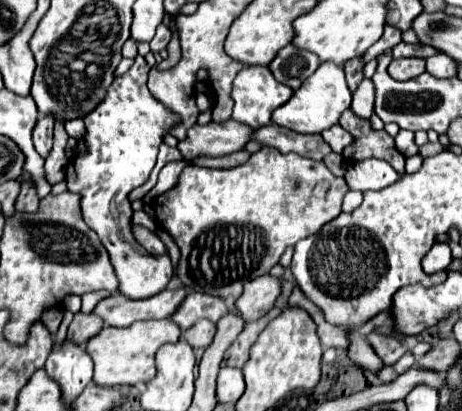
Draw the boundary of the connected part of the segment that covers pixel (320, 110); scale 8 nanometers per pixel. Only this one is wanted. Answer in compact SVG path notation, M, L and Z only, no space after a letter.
M321 63L319 69L293 93L293 97L273 111L273 121L295 133L321 133L339 123L339 117L351 105L351 91L345 83L343 67L335 63Z

